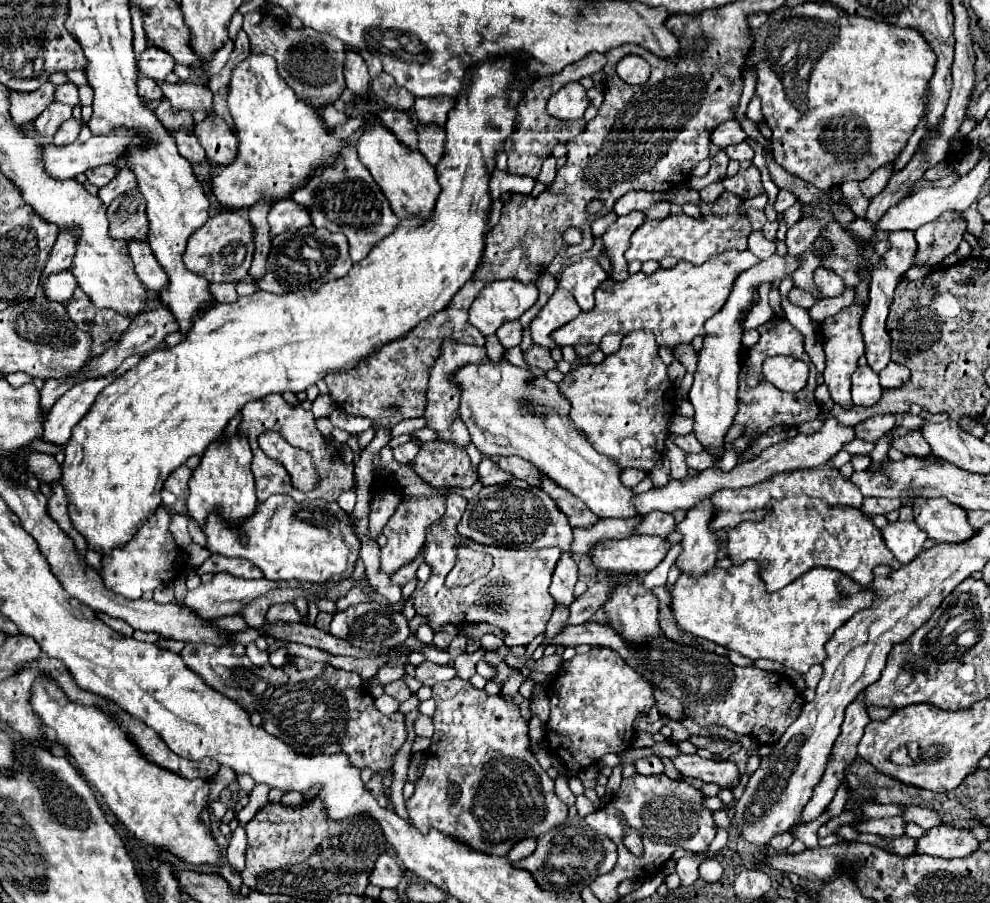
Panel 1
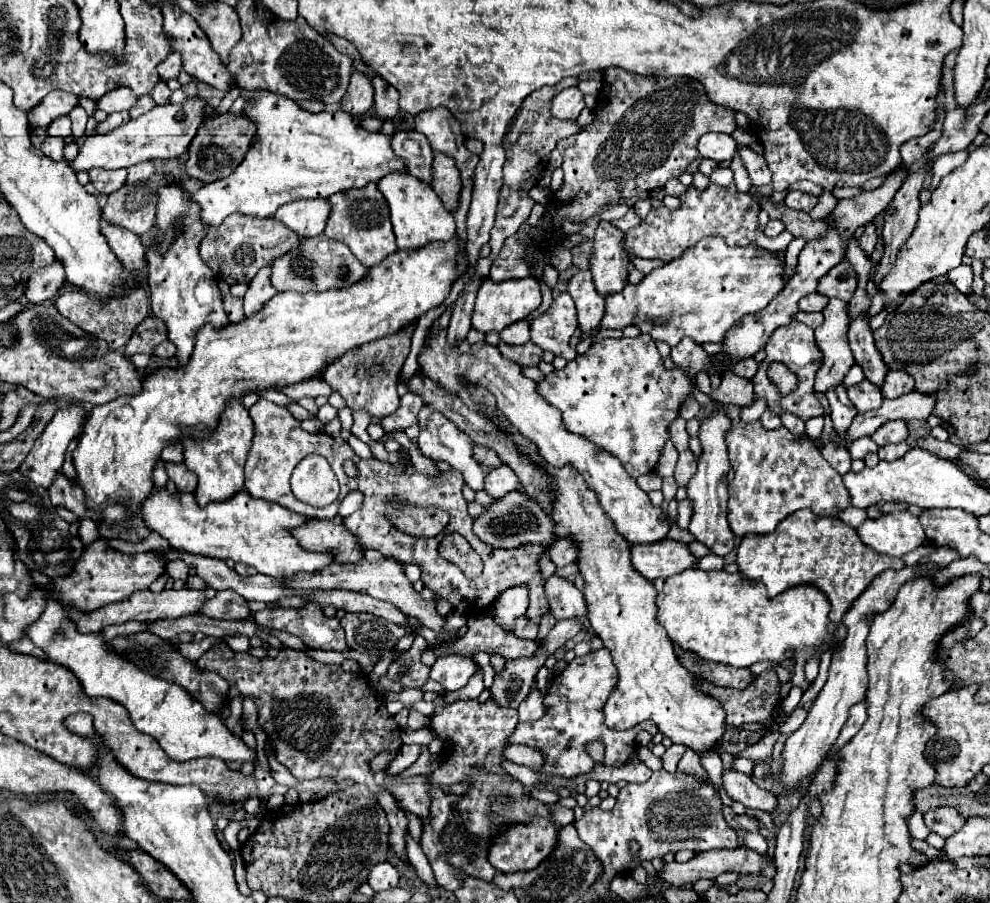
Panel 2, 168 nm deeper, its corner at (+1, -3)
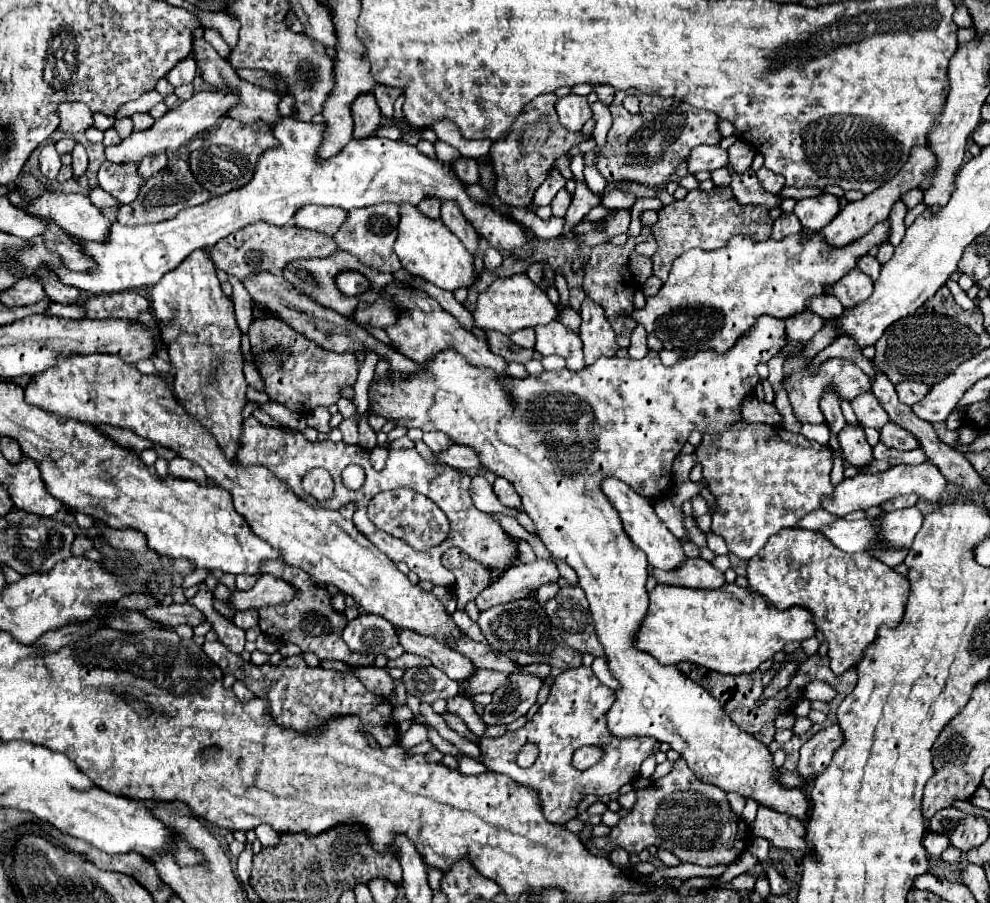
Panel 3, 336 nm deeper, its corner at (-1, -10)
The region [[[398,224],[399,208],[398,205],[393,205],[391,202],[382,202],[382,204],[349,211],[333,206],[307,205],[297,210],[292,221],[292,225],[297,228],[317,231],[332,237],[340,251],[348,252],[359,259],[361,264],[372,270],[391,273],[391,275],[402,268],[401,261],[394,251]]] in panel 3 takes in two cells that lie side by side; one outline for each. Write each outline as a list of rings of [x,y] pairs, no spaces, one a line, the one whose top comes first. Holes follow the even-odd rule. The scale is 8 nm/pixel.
[[[382,202],[382,204],[347,211],[345,222],[341,224],[340,230],[337,230],[332,238],[340,251],[348,252],[348,254],[356,257],[364,266],[392,275],[402,268],[401,261],[394,251],[398,236],[398,224],[398,205],[393,205],[391,202]]]
[[[307,205],[297,210],[293,216],[292,225],[332,237],[337,230],[340,230],[346,218],[347,211],[342,208]]]

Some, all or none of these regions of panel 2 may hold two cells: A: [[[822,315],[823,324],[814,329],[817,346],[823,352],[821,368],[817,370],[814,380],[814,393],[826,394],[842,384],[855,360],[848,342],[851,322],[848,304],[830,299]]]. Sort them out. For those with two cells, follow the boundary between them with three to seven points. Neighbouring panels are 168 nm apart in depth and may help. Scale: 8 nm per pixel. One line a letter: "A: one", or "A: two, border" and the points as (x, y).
A: one

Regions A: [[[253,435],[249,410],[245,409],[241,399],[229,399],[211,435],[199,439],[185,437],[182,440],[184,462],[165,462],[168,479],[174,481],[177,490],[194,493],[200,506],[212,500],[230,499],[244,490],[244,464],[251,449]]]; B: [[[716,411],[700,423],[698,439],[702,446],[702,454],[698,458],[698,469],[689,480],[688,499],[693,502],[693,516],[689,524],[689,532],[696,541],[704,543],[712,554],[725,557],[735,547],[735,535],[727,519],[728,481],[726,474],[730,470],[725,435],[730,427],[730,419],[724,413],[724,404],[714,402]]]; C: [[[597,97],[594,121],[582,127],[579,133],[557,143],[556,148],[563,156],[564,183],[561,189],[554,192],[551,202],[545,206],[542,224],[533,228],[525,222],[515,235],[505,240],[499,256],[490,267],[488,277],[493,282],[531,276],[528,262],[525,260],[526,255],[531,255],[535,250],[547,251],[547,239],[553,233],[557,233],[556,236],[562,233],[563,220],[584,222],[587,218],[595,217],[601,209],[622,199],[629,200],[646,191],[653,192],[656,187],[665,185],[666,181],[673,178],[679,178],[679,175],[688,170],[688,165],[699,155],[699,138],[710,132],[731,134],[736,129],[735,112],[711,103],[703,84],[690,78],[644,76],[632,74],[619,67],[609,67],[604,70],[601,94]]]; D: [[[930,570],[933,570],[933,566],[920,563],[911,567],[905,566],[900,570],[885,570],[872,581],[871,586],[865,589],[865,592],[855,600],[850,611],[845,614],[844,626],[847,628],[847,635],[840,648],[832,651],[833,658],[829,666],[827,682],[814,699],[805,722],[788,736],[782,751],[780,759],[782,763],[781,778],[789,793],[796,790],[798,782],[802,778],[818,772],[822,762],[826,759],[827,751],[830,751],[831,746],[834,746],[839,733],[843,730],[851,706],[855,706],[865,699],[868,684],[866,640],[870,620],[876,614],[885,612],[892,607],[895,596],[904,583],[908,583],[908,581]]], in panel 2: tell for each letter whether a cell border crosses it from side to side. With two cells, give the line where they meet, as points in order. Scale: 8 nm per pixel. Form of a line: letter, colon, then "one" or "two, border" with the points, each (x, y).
A: two, border (184, 461), (184, 464), (197, 477), (194, 492)
B: one
C: one
D: one

